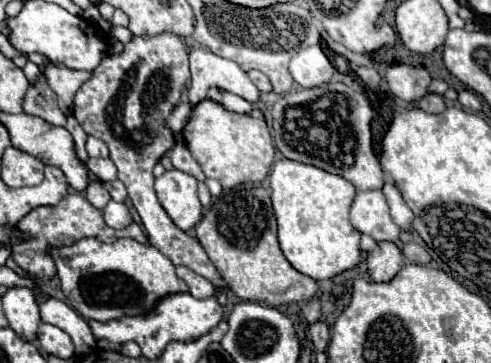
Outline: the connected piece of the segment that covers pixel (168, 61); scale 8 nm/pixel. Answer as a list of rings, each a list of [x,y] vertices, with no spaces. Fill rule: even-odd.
[[[158,34],[158,36],[152,36],[152,38],[148,38],[148,36],[134,36],[124,46],[122,54],[118,54],[118,56],[116,54],[108,54],[94,68],[94,74],[92,74],[90,82],[84,82],[80,86],[80,90],[76,92],[72,112],[74,112],[76,120],[80,122],[80,126],[84,128],[86,134],[100,138],[108,146],[110,158],[112,158],[112,162],[118,168],[118,180],[126,186],[128,198],[132,200],[132,206],[136,208],[136,212],[138,212],[138,216],[140,216],[140,220],[142,220],[142,224],[146,228],[150,244],[154,248],[158,248],[164,256],[168,256],[174,266],[186,266],[186,268],[198,272],[200,276],[208,278],[214,286],[226,286],[226,282],[222,280],[222,276],[214,268],[214,264],[210,262],[210,258],[204,252],[204,248],[200,246],[200,242],[174,226],[174,222],[164,212],[164,208],[160,206],[160,202],[156,198],[156,192],[154,192],[152,168],[160,160],[160,156],[174,146],[172,130],[164,126],[164,120],[174,110],[174,106],[180,102],[182,90],[186,88],[188,82],[190,82],[188,48],[186,48],[186,44],[182,44],[182,40],[176,34]]]

